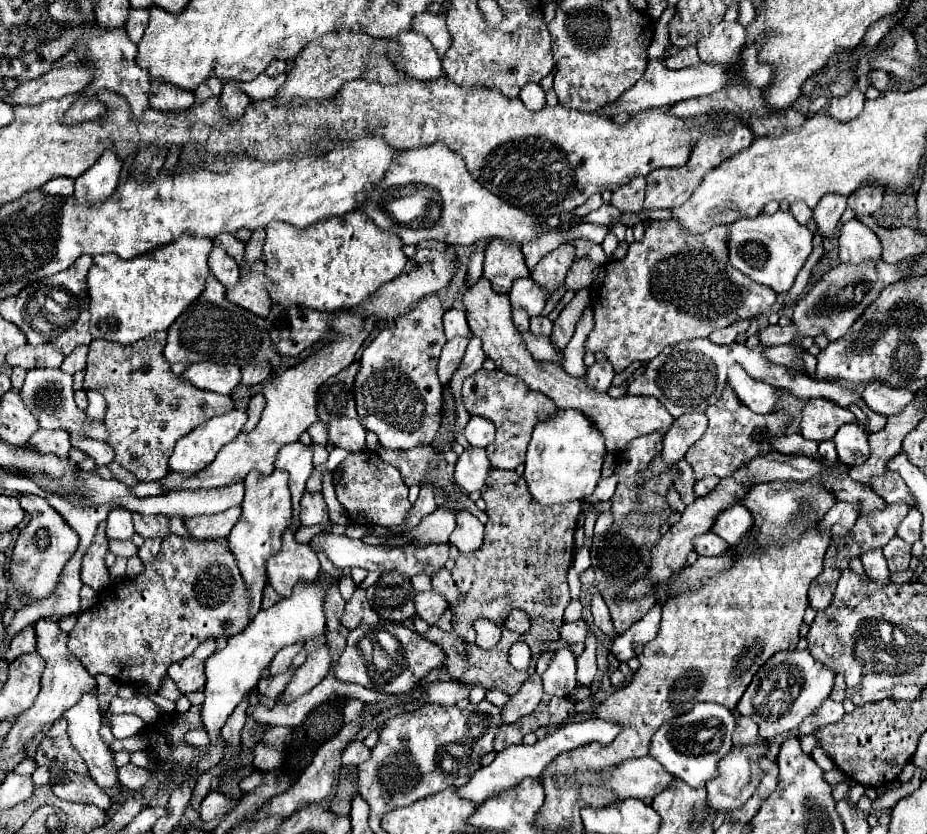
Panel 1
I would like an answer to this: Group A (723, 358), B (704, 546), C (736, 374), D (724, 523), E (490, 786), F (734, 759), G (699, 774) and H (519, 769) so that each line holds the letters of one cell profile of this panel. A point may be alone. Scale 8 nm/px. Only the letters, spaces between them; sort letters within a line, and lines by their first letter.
A
B
C
D
E H
F
G

